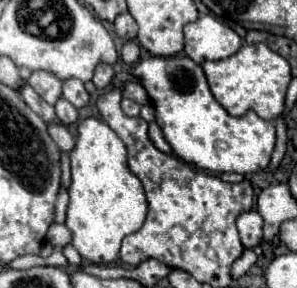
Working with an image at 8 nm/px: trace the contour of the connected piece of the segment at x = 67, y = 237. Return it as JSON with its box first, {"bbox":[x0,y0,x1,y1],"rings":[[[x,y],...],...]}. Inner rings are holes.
{"bbox":[47,222,71,248],"rings":[[[53,222],[47,230],[47,240],[55,246],[55,248],[63,248],[71,242],[71,234],[69,234],[69,228],[65,224],[59,224],[59,222]]]}

